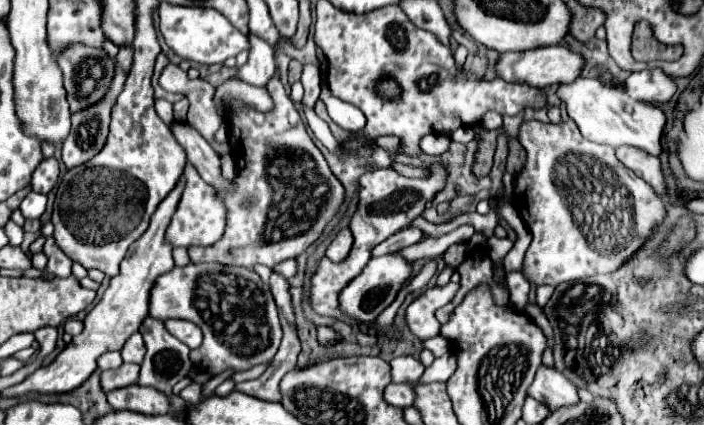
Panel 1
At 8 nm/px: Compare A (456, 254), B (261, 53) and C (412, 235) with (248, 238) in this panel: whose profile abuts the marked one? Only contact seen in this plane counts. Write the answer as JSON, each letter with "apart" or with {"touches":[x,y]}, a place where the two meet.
{"A":"apart","B":{"touches":[269,80]},"C":"apart"}

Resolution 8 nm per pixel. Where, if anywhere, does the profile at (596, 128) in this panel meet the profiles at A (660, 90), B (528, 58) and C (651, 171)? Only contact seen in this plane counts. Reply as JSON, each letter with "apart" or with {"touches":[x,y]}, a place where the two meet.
{"A":{"touches":[638,99]},"B":{"touches":[570,81]},"C":{"touches":[638,148]}}

